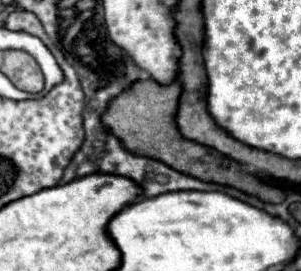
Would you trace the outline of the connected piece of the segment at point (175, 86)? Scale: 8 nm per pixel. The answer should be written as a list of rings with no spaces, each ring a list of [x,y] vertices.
[[[153,79],[135,81],[125,91],[121,91],[117,97],[111,99],[107,109],[101,113],[101,123],[115,137],[119,137],[121,145],[133,155],[151,157],[155,161],[169,165],[171,169],[175,169],[179,173],[191,175],[201,181],[235,187],[265,203],[281,203],[285,199],[285,191],[261,183],[255,175],[241,171],[235,161],[227,159],[225,155],[217,153],[215,149],[209,149],[205,145],[199,145],[199,143],[193,143],[193,141],[187,141],[181,137],[181,133],[177,131],[177,125],[175,125],[179,93],[181,93],[179,81],[173,81],[169,85],[159,85]]]

